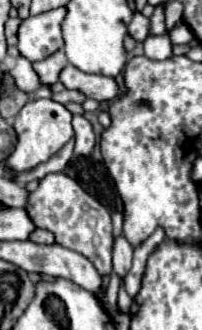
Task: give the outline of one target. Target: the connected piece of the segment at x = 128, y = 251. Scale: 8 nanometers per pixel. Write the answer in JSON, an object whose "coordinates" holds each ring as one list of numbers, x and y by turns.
{"coordinates":[[123,235,115,237,115,247,113,247,113,271,119,277,125,277,127,271,131,269,131,259,133,259,133,247,129,241,125,241]]}

